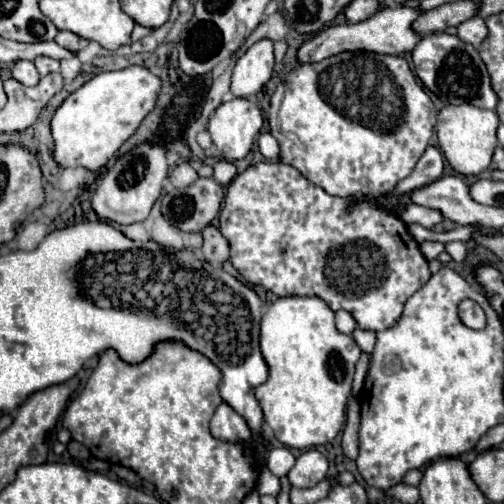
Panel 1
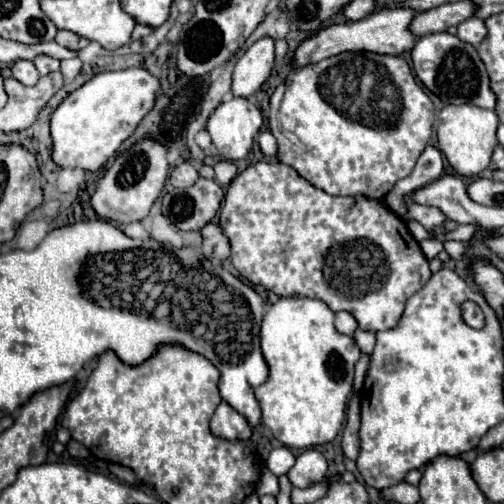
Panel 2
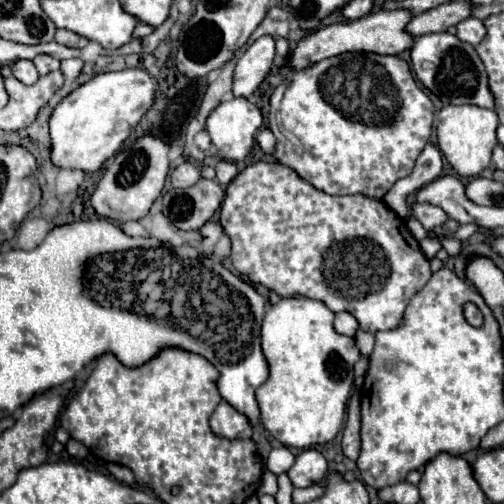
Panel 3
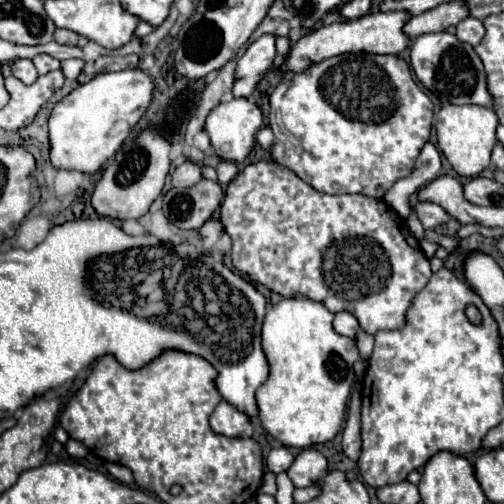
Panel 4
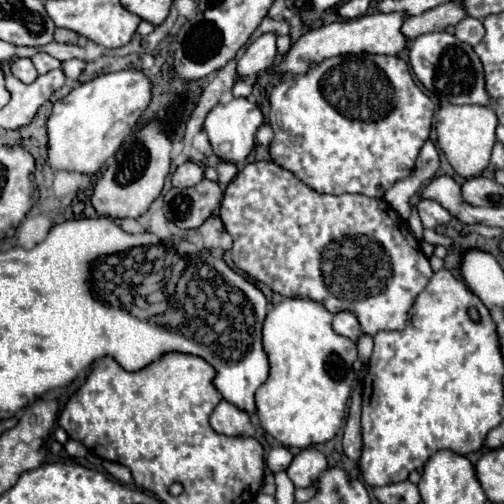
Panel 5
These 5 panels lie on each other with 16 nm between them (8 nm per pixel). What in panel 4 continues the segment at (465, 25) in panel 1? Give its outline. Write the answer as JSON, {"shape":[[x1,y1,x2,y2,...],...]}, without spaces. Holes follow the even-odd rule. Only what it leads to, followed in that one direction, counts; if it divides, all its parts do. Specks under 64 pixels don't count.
{"shape":[[464,18,460,24,456,24,456,38,470,44,470,46,476,46,480,44,480,40,484,38,484,24,478,20,478,18]]}

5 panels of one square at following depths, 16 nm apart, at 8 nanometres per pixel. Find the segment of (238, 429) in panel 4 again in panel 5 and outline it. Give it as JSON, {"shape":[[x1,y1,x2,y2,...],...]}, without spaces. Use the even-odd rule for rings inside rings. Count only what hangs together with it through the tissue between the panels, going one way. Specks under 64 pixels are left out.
{"shape":[[220,400,210,416,210,426,226,436,254,436,256,428,252,424,252,416,228,400]]}

